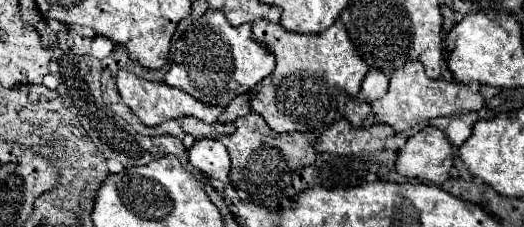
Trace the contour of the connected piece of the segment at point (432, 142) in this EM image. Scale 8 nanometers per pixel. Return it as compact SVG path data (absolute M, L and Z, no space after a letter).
M424 127L412 135L398 153L396 171L410 179L444 183L454 165L452 145L436 127Z

